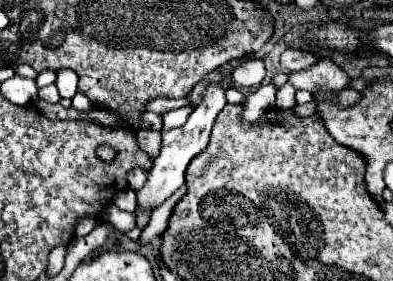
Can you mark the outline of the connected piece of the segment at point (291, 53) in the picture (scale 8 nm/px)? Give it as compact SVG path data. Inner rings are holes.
M287 48L281 54L281 66L289 72L299 72L299 70L307 70L313 64L317 64L317 56L313 56L311 52L301 52L301 50L291 50Z

